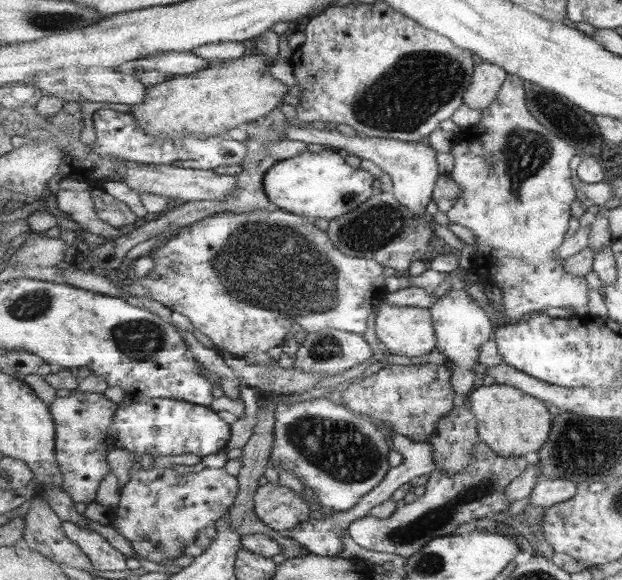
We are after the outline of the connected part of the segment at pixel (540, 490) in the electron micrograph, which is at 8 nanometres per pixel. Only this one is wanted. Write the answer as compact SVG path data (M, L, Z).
M542 478L531 493L530 504L536 507L552 507L554 504L574 499L578 495L578 484L564 478Z

